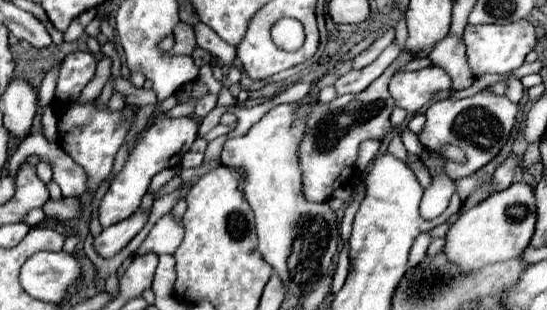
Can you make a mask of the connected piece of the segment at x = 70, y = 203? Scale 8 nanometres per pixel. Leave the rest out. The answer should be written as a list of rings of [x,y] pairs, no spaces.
[[[62,197],[58,201],[48,199],[48,203],[42,209],[44,209],[46,217],[58,219],[58,221],[80,219],[80,215],[82,215],[82,205],[80,205],[80,199],[76,199],[76,197]]]

